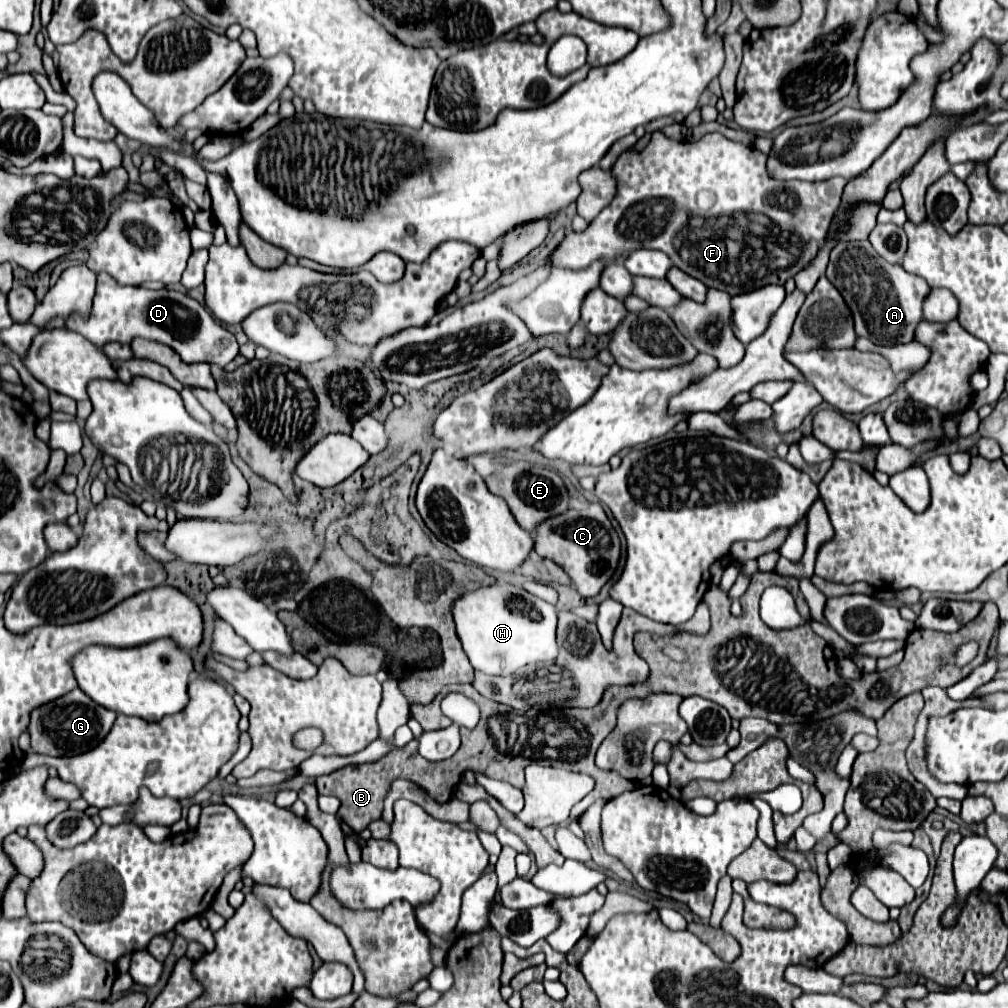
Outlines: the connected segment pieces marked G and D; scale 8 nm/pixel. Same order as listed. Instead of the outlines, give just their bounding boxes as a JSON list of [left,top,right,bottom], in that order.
[[29,689,117,757],[67,273,239,367]]

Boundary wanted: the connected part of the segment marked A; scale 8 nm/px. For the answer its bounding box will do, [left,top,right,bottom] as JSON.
[827,241,929,345]

